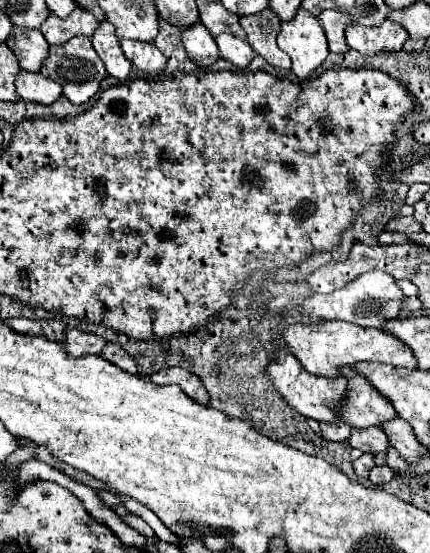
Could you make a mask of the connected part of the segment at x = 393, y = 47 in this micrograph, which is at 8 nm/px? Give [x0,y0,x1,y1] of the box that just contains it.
[345,19,407,57]

